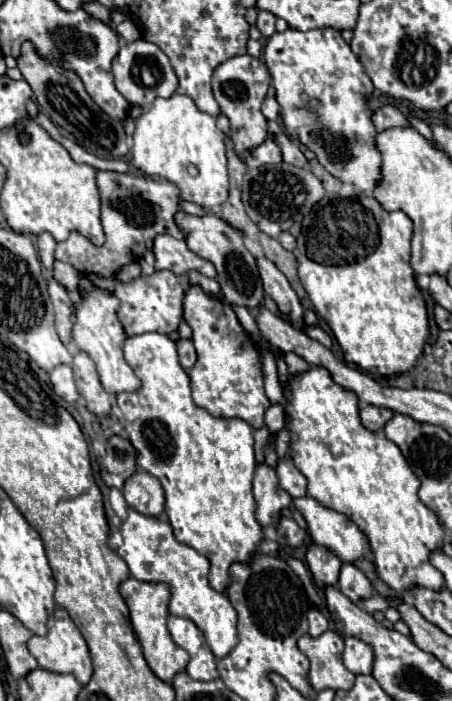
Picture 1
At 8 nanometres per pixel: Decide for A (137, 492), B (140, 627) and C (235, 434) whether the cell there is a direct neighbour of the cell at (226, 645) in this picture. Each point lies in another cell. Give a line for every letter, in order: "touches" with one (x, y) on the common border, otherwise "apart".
A: touches (144, 514)
B: touches (157, 582)
C: touches (196, 552)

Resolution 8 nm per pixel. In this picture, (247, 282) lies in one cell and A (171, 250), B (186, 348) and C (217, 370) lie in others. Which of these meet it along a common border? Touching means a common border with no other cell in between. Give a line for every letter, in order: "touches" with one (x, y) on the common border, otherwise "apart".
A: touches (201, 257)
B: apart
C: touches (227, 302)

